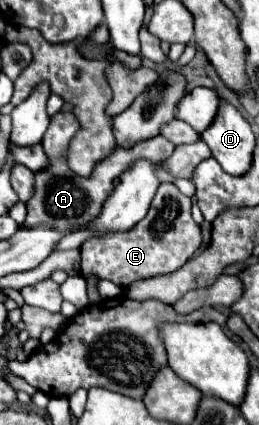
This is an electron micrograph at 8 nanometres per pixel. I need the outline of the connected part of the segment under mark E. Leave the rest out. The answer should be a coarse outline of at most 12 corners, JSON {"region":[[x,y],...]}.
{"region":[[162,183],[130,231],[84,241],[80,273],[130,283],[202,245],[190,197]]}

